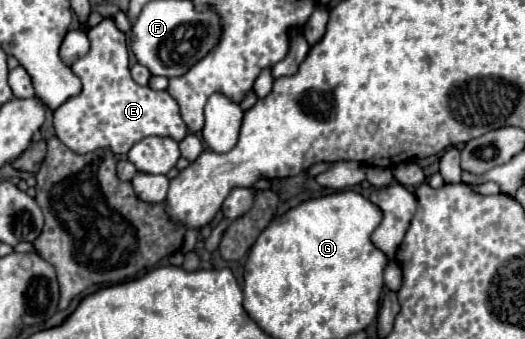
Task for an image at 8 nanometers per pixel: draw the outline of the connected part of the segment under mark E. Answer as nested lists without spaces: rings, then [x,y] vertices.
[[[105,18],[99,26],[91,28],[87,36],[91,50],[71,66],[73,74],[81,80],[83,90],[53,112],[57,138],[77,154],[87,154],[97,148],[107,148],[113,154],[127,154],[147,136],[181,142],[187,136],[187,126],[179,116],[177,102],[167,92],[155,92],[149,86],[133,82],[125,34],[117,30],[113,18]]]

